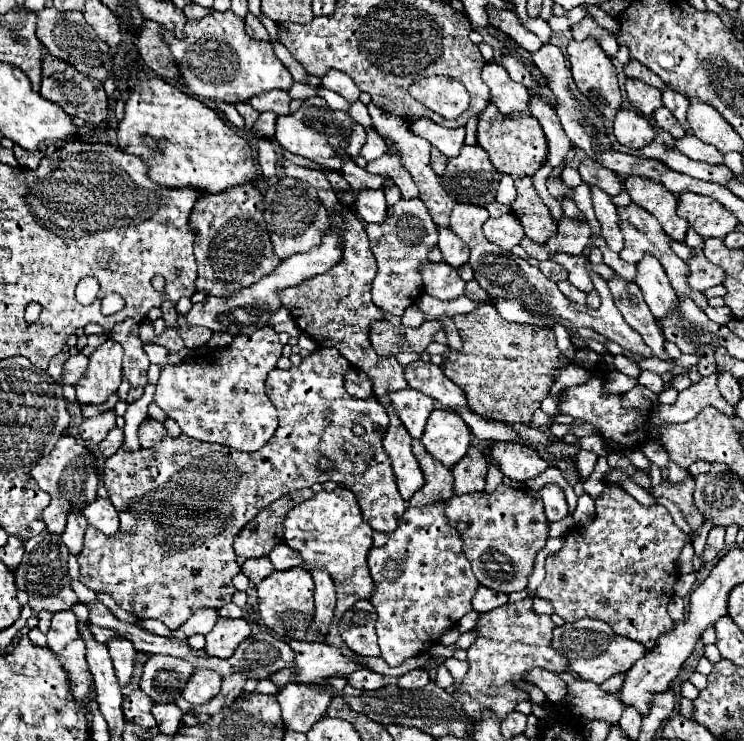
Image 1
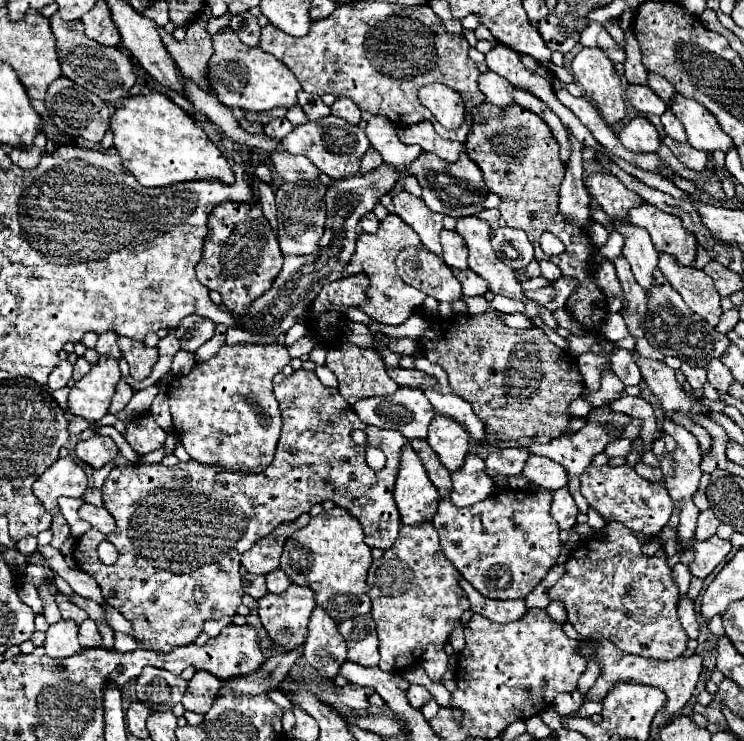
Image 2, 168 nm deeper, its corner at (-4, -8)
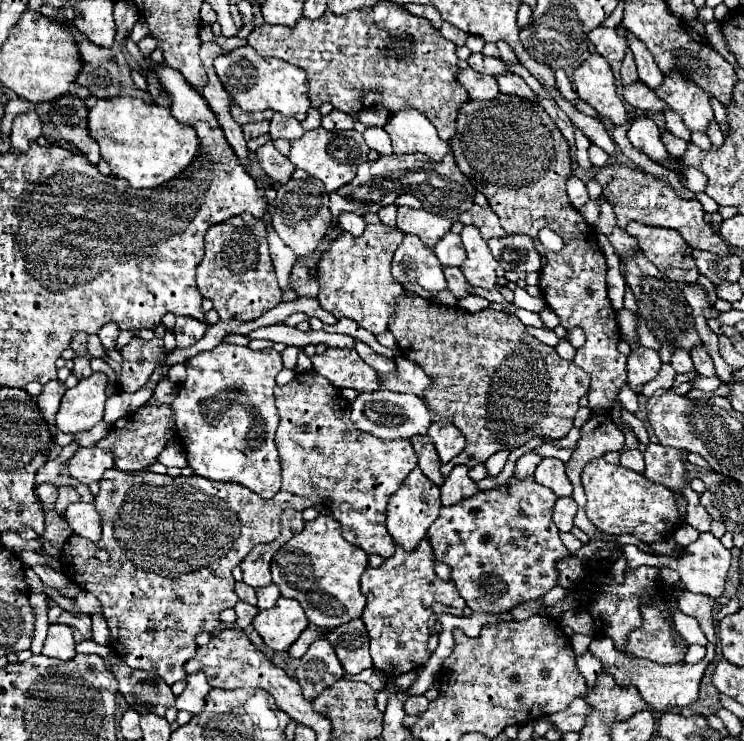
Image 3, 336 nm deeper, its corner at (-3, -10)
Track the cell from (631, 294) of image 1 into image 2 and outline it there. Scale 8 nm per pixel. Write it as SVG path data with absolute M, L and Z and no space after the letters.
M604 260L598 268L596 268L596 282L602 288L602 292L610 298L610 296L620 296L622 298L622 290L620 290L620 282L616 278L616 270L614 264L610 260Z

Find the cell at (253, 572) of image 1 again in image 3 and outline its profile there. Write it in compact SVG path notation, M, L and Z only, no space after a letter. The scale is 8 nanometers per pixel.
M237 582L237 584L235 584L235 592L237 592L237 596L239 596L243 602L255 604L255 600L257 600L257 590L251 588L251 586L245 584L245 582Z

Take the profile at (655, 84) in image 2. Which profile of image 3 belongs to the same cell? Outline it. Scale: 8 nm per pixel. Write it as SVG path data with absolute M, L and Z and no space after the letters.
M629 36L629 44L631 44L631 50L635 54L635 62L637 62L637 70L639 70L639 80L643 84L647 84L651 90L657 90L663 84L665 76L657 68L651 52L647 52L647 48L643 48L643 44L635 36Z

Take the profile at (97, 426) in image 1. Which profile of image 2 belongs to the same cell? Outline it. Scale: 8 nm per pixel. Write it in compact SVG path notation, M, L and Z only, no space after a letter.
M94 436L90 440L78 442L76 446L76 458L90 464L96 470L114 462L116 454L118 454L118 448L114 440L108 436Z

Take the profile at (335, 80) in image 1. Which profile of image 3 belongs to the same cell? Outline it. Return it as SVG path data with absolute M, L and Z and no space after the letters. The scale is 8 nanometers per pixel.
M333 110L331 114L323 116L321 126L323 126L325 130L331 130L331 132L333 132L333 130L351 130L351 128L355 128L355 120L353 120L351 114Z

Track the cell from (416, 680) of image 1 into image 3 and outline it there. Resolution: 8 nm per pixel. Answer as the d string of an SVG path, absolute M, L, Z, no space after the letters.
M411 696L407 702L405 702L405 712L407 714L423 714L429 706L429 700L425 696Z

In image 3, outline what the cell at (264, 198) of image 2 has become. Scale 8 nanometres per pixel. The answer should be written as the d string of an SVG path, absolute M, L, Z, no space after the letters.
M267 224L267 240L269 240L269 250L271 250L271 258L273 258L273 266L277 272L277 280L279 280L279 288L283 290L283 300L295 300L295 292L291 292L289 286L289 272L297 260L297 256L283 244L283 240L279 238L279 234L275 232L275 228L271 224Z

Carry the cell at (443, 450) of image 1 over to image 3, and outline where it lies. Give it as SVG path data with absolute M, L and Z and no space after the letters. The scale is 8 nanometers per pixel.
M435 420L429 426L427 434L431 436L431 440L433 440L433 444L437 448L437 454L439 454L443 464L447 464L451 458L455 458L465 448L465 436L451 422Z

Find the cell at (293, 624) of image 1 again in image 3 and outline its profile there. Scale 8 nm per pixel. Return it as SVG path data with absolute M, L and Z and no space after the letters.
M279 598L269 610L259 612L253 618L253 626L263 642L273 650L289 650L289 646L301 636L309 620L297 600Z

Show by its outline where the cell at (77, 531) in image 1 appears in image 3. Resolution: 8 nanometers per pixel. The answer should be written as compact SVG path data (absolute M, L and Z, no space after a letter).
M59 486L59 498L55 502L55 510L59 512L59 516L63 516L65 508L69 504L73 504L73 502L79 502L79 500L81 498L79 498L79 494L77 494L75 488L71 488L71 486Z

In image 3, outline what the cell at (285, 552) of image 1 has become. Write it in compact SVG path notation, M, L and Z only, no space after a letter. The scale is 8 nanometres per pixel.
M269 584L269 586L263 586L263 588L257 588L257 596L259 596L257 608L259 610L267 610L267 608L271 608L277 602L279 586L277 584Z

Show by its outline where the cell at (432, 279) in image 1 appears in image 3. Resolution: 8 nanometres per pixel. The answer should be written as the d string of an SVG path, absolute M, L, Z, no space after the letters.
M407 234L401 246L397 248L391 264L391 274L399 284L417 282L427 292L435 294L447 288L443 266L431 248L423 246L417 236Z

